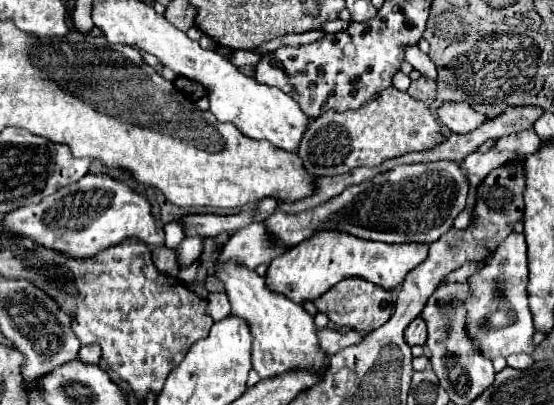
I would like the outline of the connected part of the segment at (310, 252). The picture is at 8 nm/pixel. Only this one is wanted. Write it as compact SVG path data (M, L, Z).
M320 230L306 242L300 242L296 248L292 246L286 254L274 258L266 274L266 284L270 290L284 294L286 298L298 304L302 304L304 300L316 300L326 290L330 290L338 280L344 280L348 276L360 276L382 286L384 290L392 290L406 278L410 270L424 262L426 254L428 254L426 244L366 242L350 234L338 234L336 230Z

